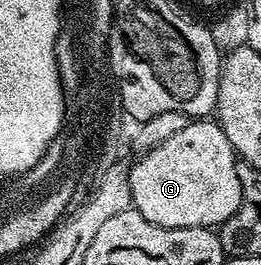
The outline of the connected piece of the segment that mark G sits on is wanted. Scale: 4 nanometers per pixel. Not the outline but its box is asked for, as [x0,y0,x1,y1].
[128,119,242,229]

